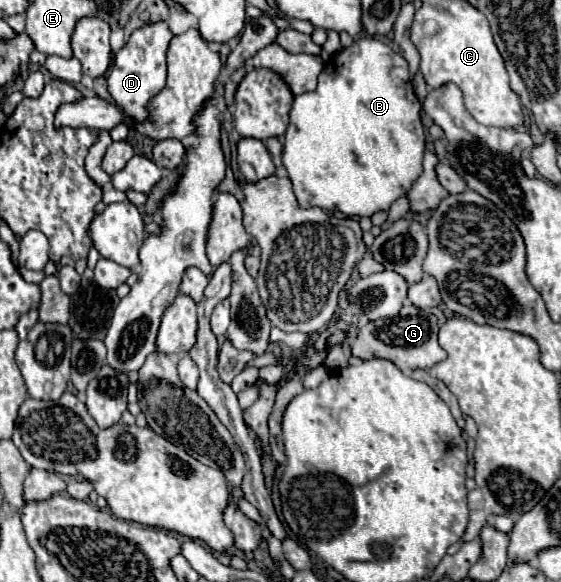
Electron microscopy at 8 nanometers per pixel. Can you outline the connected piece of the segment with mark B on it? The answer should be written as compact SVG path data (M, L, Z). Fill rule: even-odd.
M364 36L350 48L336 54L320 72L316 90L294 96L290 110L282 164L288 170L288 178L292 180L300 206L318 206L322 210L342 212L356 218L372 216L380 210L388 212L390 206L404 196L422 174L426 130L420 110L422 104L414 94L408 62L382 40Z

